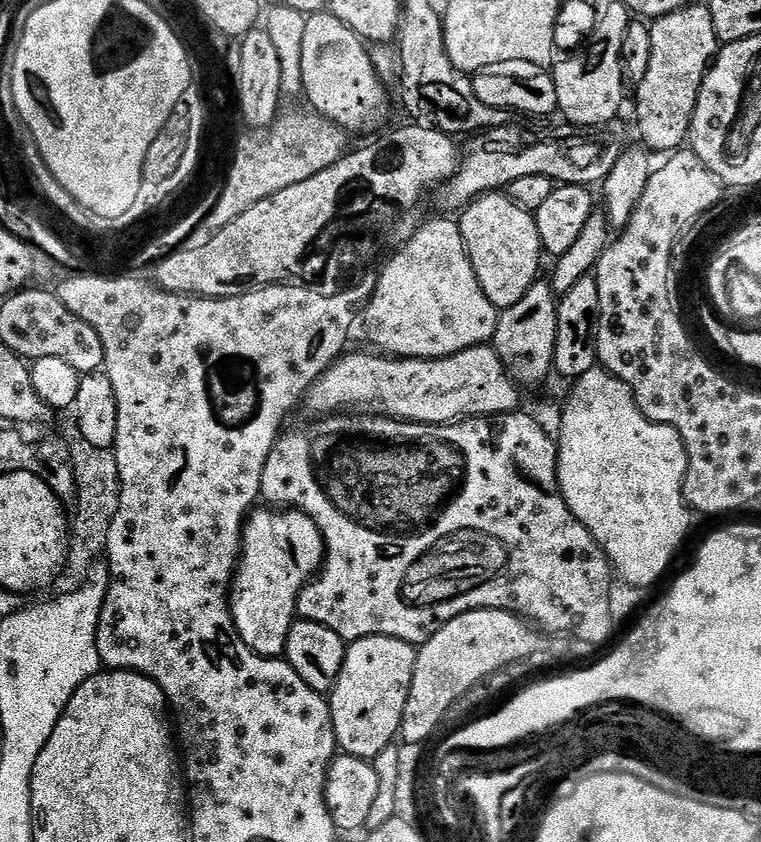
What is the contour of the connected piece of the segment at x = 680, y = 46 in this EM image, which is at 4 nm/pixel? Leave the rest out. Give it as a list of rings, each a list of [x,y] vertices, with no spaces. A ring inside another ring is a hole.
[[[693,2],[688,8],[674,10],[665,16],[657,16],[650,24],[650,66],[646,70],[646,78],[635,85],[636,92],[636,124],[640,127],[643,147],[656,152],[672,154],[681,147],[680,144],[689,139],[694,118],[694,106],[698,102],[700,87],[712,61],[716,59],[718,41],[714,30],[714,18],[710,18],[707,3]]]

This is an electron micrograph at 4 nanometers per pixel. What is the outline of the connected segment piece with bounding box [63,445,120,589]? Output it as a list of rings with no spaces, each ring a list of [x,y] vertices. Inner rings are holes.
[[[87,445],[76,447],[76,466],[84,474],[82,486],[82,506],[77,506],[70,528],[70,547],[68,550],[68,572],[63,585],[66,589],[74,589],[80,584],[89,561],[108,546],[110,526],[114,522],[114,514],[118,514],[120,505],[120,471],[116,457],[105,455],[104,452],[93,452]],[[90,472],[94,476],[90,476]],[[88,488],[88,490],[86,490]]]

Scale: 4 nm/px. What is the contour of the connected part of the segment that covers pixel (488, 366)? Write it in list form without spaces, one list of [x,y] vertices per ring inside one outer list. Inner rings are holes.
[[[481,346],[467,348],[441,360],[409,360],[389,358],[384,354],[367,356],[356,352],[353,356],[344,354],[331,364],[317,380],[309,386],[302,401],[303,407],[313,412],[313,417],[327,418],[343,413],[351,404],[365,404],[367,411],[394,420],[409,420],[411,424],[455,424],[465,418],[487,418],[505,416],[521,407],[521,389],[502,366],[495,348]]]

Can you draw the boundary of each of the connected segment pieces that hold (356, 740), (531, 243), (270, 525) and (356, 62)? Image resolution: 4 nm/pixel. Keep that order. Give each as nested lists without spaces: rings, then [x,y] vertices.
[[[385,636],[362,638],[347,645],[342,674],[338,674],[338,682],[330,693],[332,725],[341,753],[372,762],[399,737],[416,653],[413,645]]]
[[[503,191],[490,192],[486,196],[477,196],[467,208],[459,213],[458,223],[464,245],[468,251],[470,262],[474,266],[474,274],[490,302],[497,310],[514,306],[514,302],[522,302],[530,290],[530,286],[537,283],[540,272],[540,256],[542,249],[538,238],[538,226],[533,213],[522,210]]]
[[[256,510],[244,522],[244,539],[240,546],[240,558],[232,582],[230,603],[232,617],[238,634],[252,652],[269,658],[284,656],[284,647],[292,625],[298,617],[296,607],[302,590],[324,567],[326,549],[318,526],[304,512],[295,510]]]
[[[325,10],[306,19],[306,34],[302,34],[302,92],[308,95],[311,111],[325,116],[349,133],[364,132],[376,128],[388,116],[388,92],[385,81],[381,80],[372,65],[369,45],[350,26],[343,24],[331,11]]]

